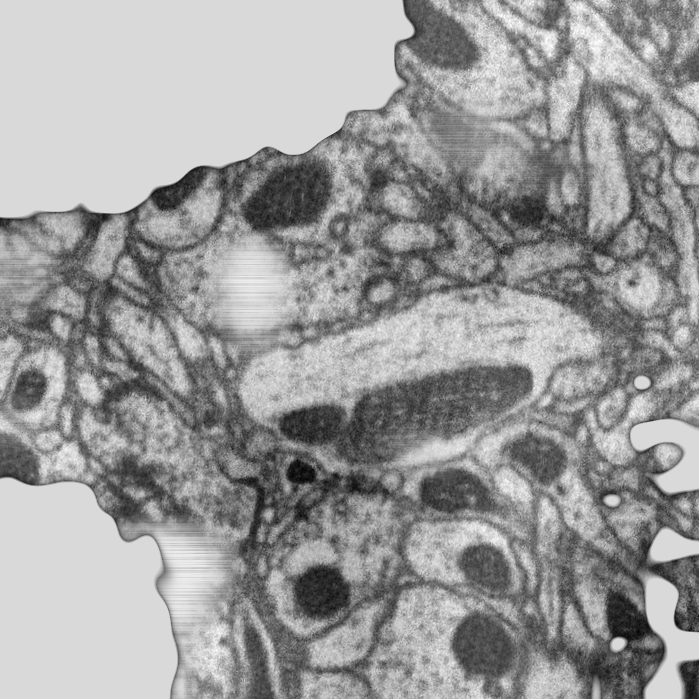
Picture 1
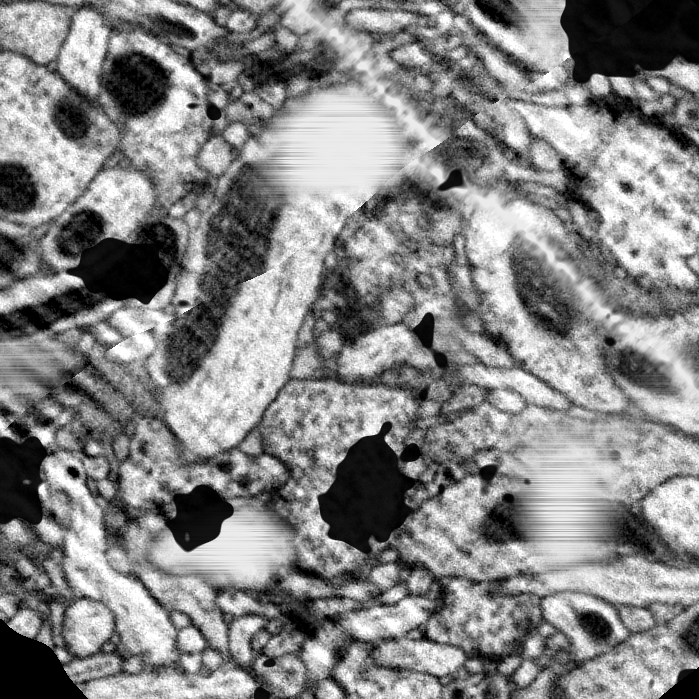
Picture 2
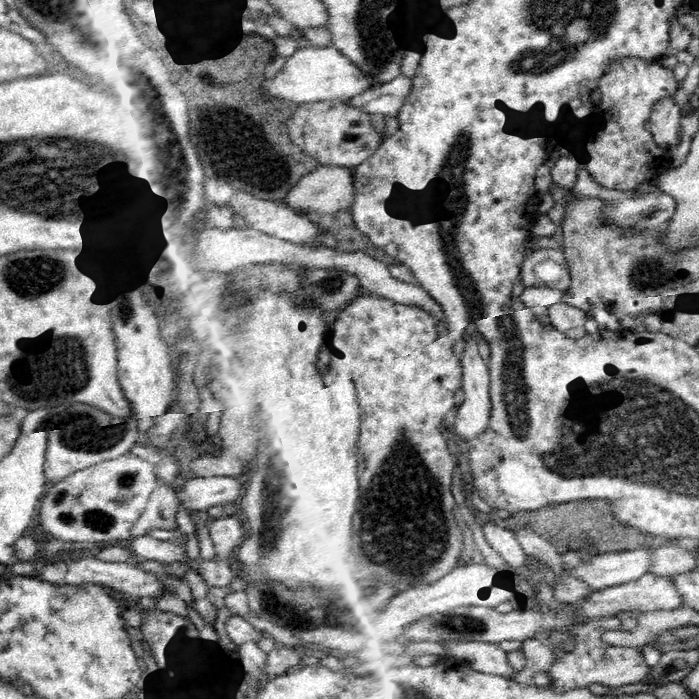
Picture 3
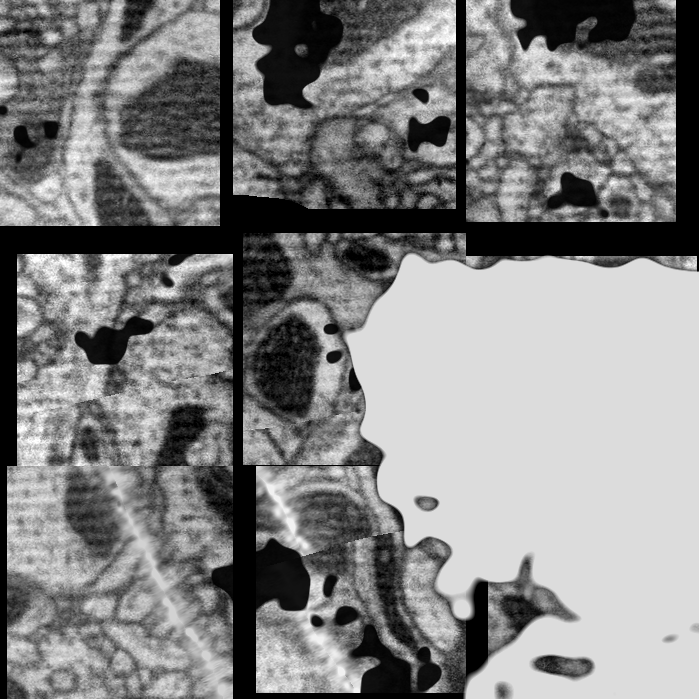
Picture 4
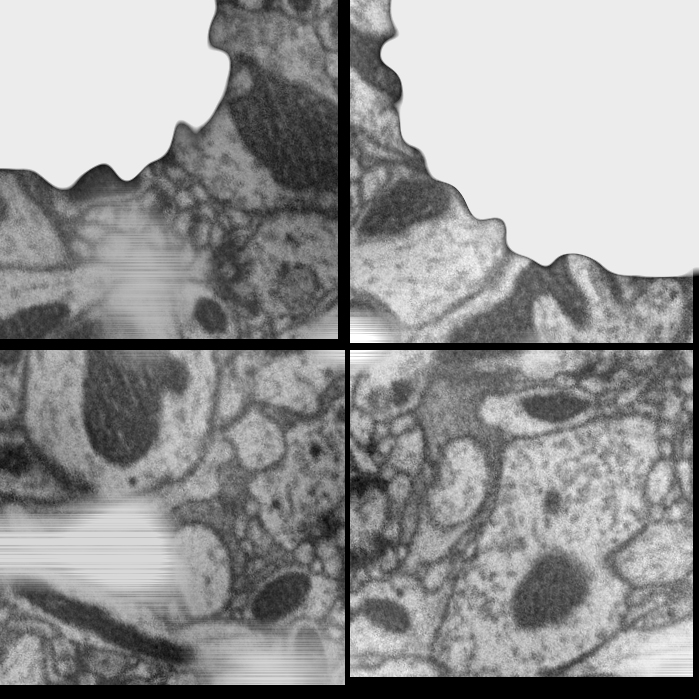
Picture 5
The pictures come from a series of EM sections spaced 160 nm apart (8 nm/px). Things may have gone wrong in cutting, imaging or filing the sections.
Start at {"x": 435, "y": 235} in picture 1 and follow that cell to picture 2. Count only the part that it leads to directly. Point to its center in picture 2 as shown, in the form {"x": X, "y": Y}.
{"x": 362, "y": 361}

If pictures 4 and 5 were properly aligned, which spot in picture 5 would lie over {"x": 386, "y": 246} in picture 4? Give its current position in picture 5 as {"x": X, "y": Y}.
{"x": 84, "y": 209}

